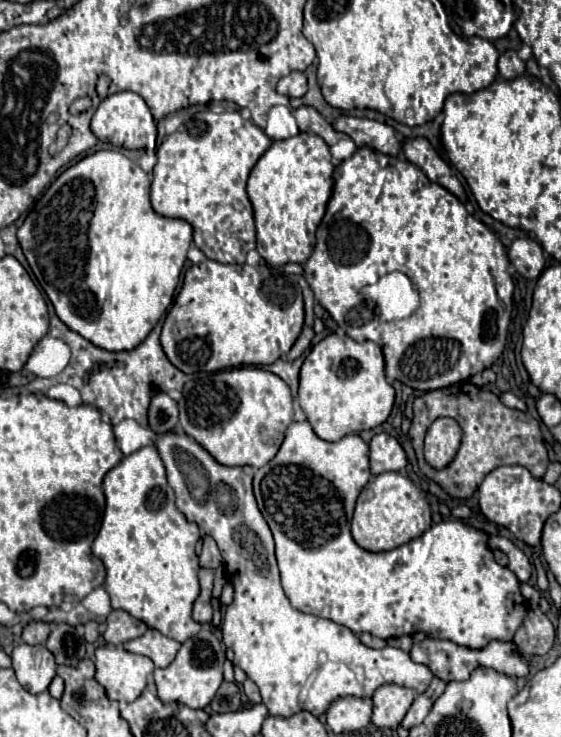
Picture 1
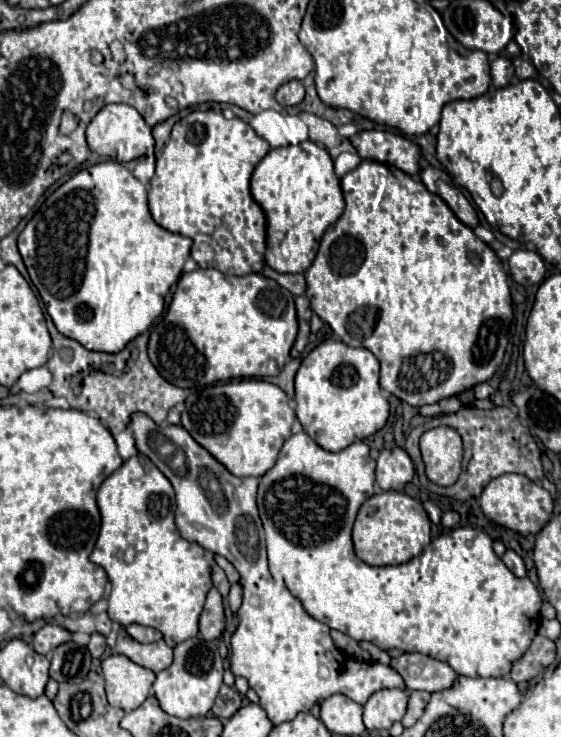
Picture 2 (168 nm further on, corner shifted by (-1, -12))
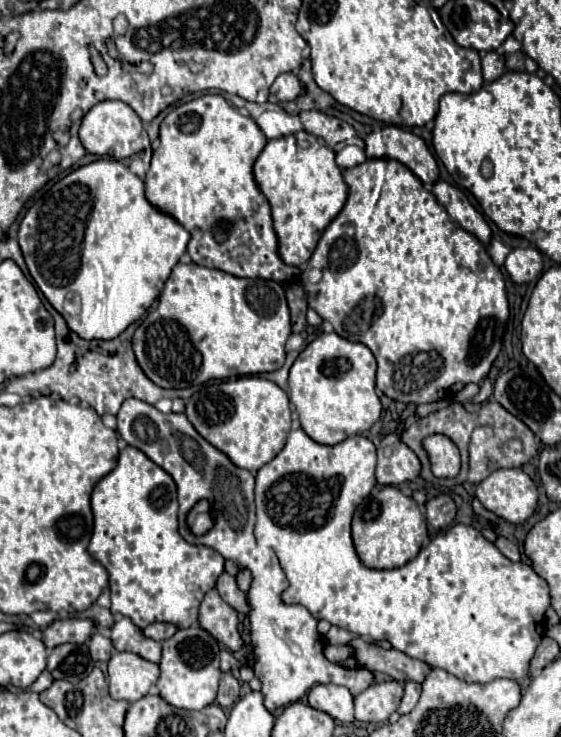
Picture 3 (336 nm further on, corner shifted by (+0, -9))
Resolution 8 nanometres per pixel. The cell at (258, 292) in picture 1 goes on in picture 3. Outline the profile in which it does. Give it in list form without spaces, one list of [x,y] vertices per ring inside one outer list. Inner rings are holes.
[[[178,263],[164,283],[158,307],[136,327],[132,349],[152,383],[164,389],[182,389],[212,379],[280,369],[290,333],[290,311],[280,283],[240,279],[220,269]]]

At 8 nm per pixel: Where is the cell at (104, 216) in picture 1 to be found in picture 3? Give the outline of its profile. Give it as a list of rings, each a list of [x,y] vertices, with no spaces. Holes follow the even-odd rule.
[[[98,159],[98,161],[92,161],[92,163],[84,165],[84,167],[78,167],[76,171],[68,173],[58,183],[54,183],[52,189],[44,197],[40,197],[26,211],[26,215],[24,215],[24,219],[20,223],[20,231],[18,231],[18,243],[20,243],[20,249],[24,253],[24,259],[26,259],[26,265],[28,265],[28,271],[32,275],[32,279],[36,281],[38,289],[46,295],[46,299],[52,303],[52,307],[66,317],[66,323],[70,325],[70,329],[74,333],[78,333],[82,339],[114,339],[130,323],[134,323],[136,319],[140,319],[150,309],[150,305],[156,301],[156,297],[158,297],[160,289],[164,287],[164,281],[168,279],[172,267],[178,263],[180,255],[186,251],[188,241],[190,241],[190,233],[174,217],[158,211],[144,197],[144,181],[138,175],[134,175],[126,165],[122,165],[120,161],[116,161],[116,159]]]

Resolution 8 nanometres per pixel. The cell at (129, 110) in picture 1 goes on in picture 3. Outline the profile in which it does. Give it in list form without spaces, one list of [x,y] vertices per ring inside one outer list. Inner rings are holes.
[[[102,101],[94,105],[82,119],[80,141],[88,153],[98,155],[98,157],[112,157],[112,159],[124,159],[140,151],[152,149],[148,133],[144,131],[140,117],[122,101]]]

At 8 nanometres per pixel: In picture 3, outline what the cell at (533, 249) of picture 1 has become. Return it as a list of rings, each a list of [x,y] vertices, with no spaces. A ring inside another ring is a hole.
[[[534,247],[514,249],[506,257],[504,267],[514,283],[530,283],[542,275],[542,269],[544,269],[542,253]]]

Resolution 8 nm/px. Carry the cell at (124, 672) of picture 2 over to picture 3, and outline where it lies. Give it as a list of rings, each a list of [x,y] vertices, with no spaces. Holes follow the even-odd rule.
[[[116,651],[108,661],[108,683],[112,699],[138,701],[140,697],[148,695],[158,677],[160,667],[152,661],[142,659],[136,653]]]

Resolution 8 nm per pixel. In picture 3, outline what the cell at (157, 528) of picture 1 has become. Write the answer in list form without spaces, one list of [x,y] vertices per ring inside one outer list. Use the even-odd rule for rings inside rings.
[[[128,445],[120,451],[116,469],[100,479],[92,491],[92,513],[94,533],[88,545],[88,553],[110,573],[110,611],[130,617],[140,629],[158,621],[176,623],[182,629],[190,627],[198,619],[202,597],[216,585],[216,579],[224,571],[224,557],[206,545],[190,545],[180,537],[174,479],[154,461],[150,461],[140,449]]]

